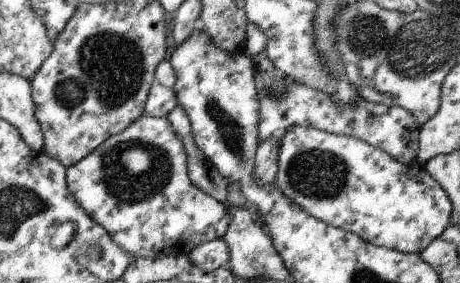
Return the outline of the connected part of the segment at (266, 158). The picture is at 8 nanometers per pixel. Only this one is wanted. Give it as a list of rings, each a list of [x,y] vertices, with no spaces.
[[[287,130],[275,132],[262,141],[256,155],[256,180],[258,184],[269,184],[275,181],[278,174],[278,159],[280,155],[281,135]]]

